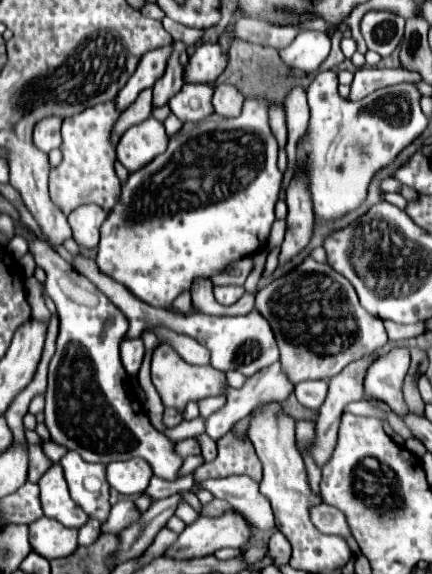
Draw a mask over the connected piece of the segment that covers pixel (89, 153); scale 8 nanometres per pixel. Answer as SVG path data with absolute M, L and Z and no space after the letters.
M106 101L89 107L80 115L74 115L62 123L62 163L50 171L50 197L66 215L84 203L98 203L108 211L114 207L120 179L116 177L114 165L104 163L108 157L112 157L108 135L111 135L116 119L118 110L114 107L114 101Z

